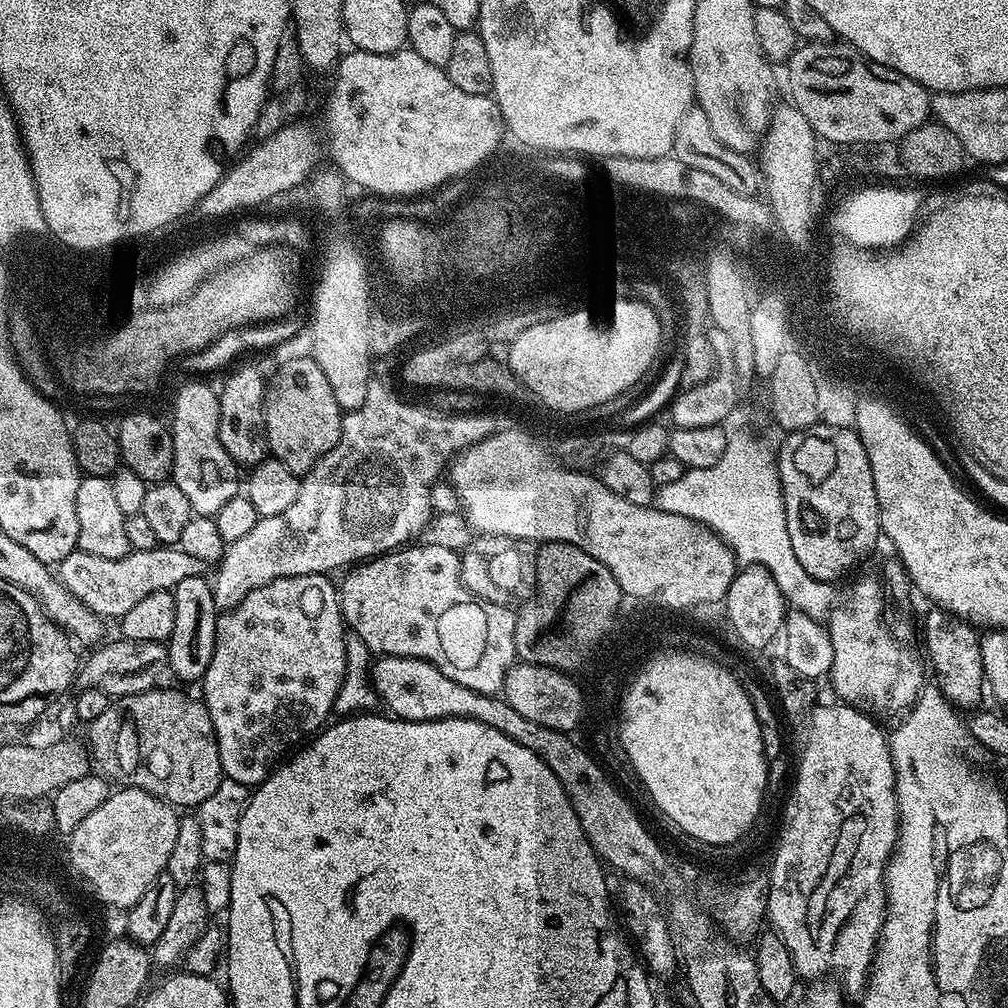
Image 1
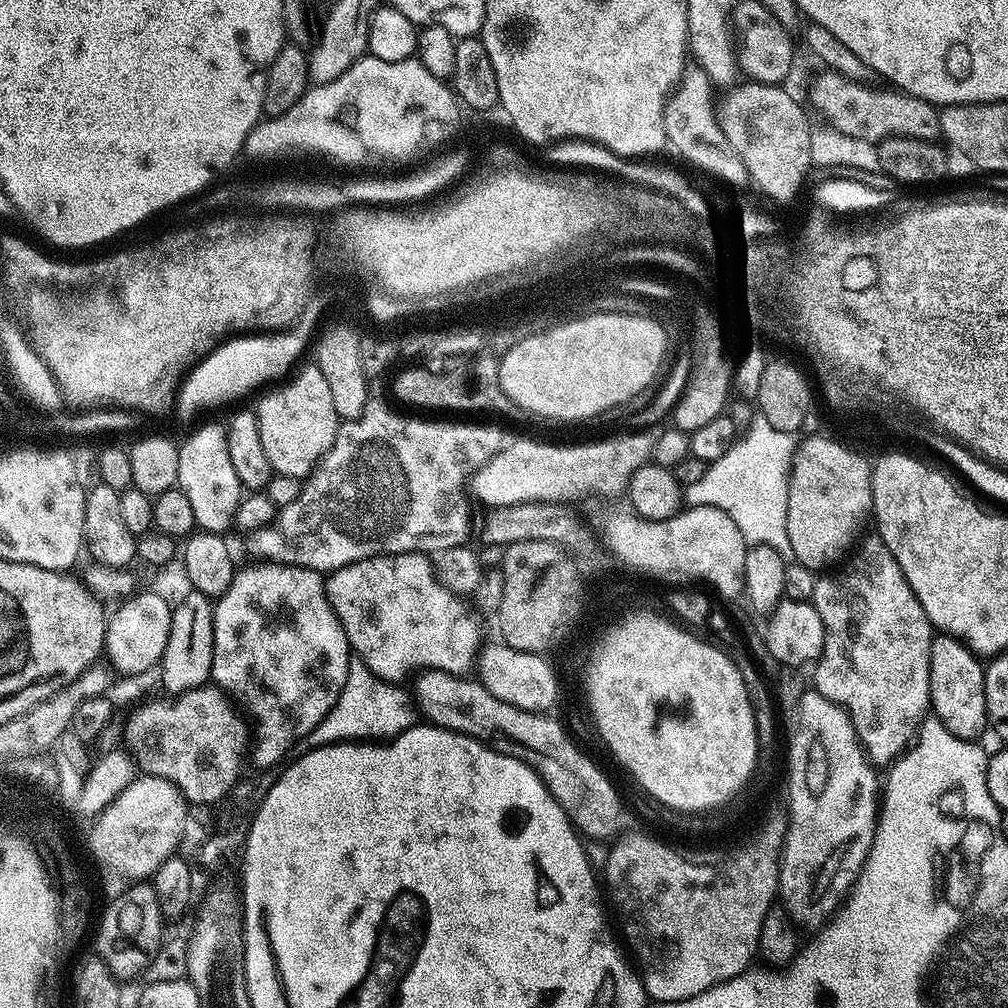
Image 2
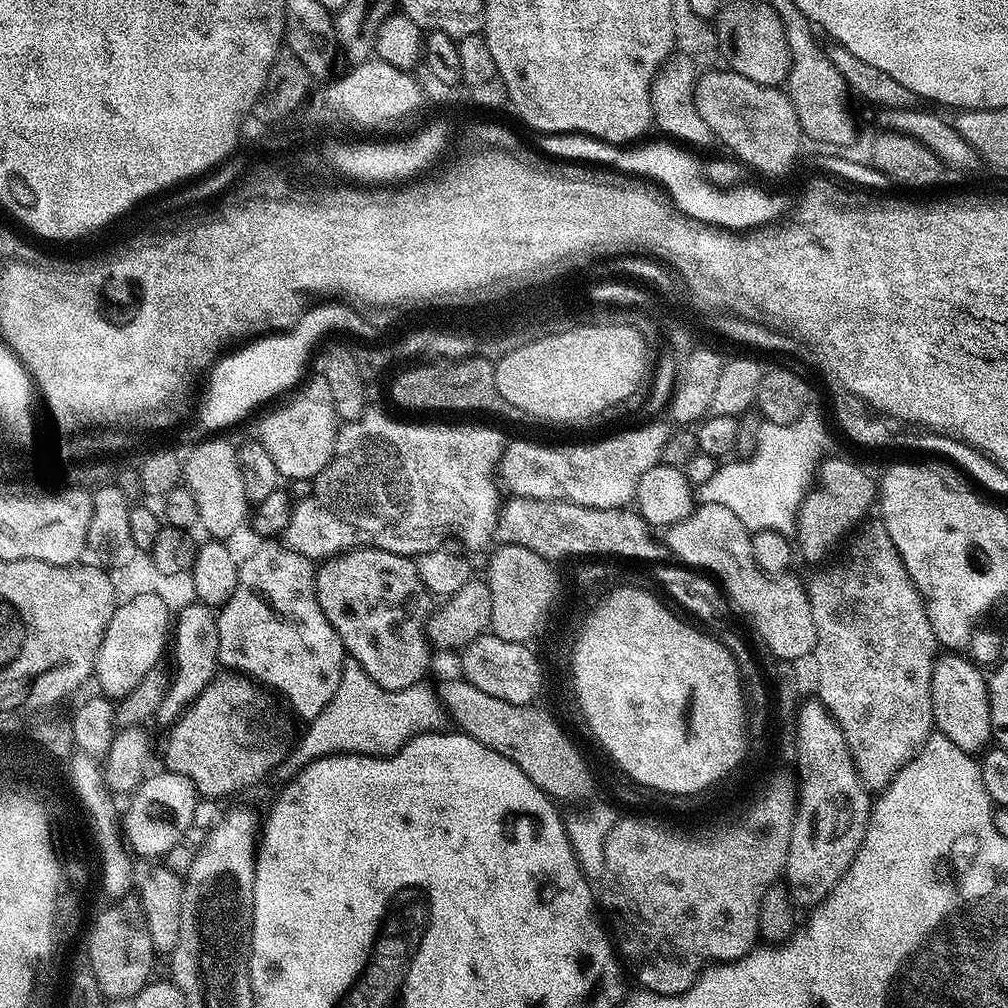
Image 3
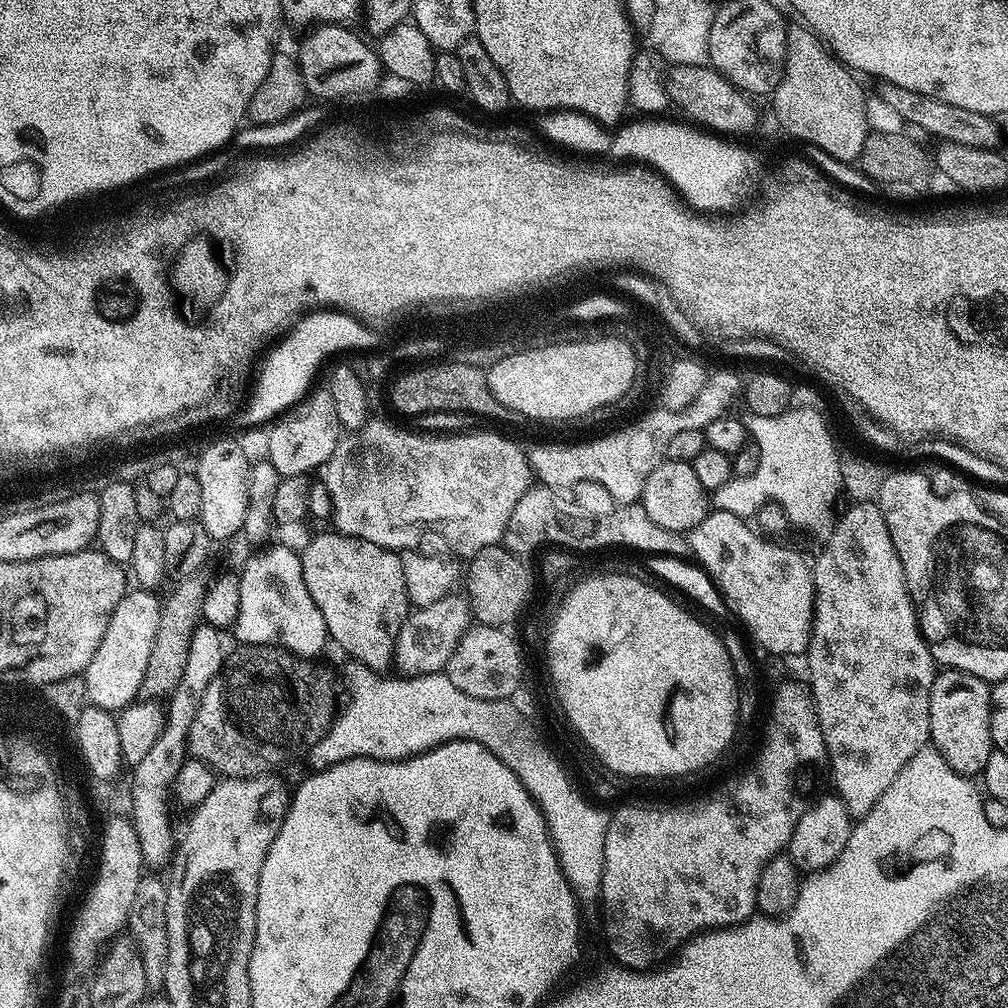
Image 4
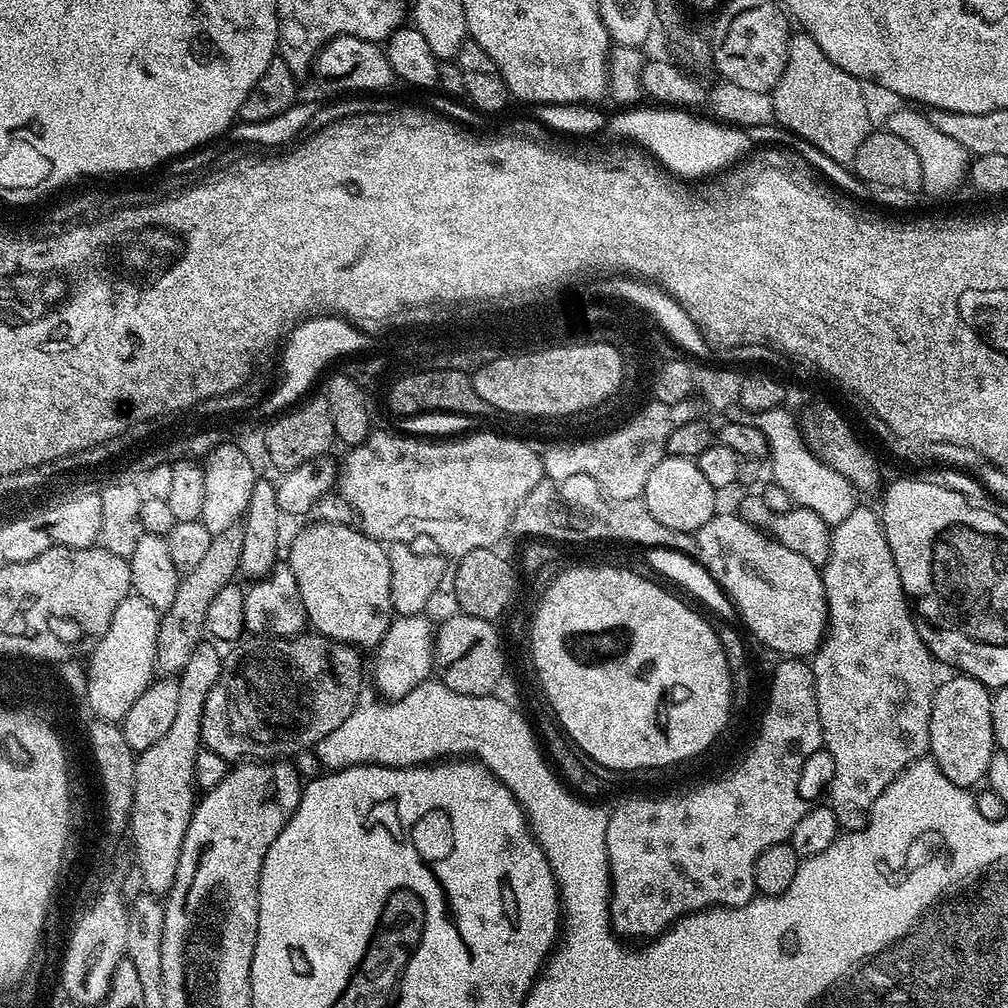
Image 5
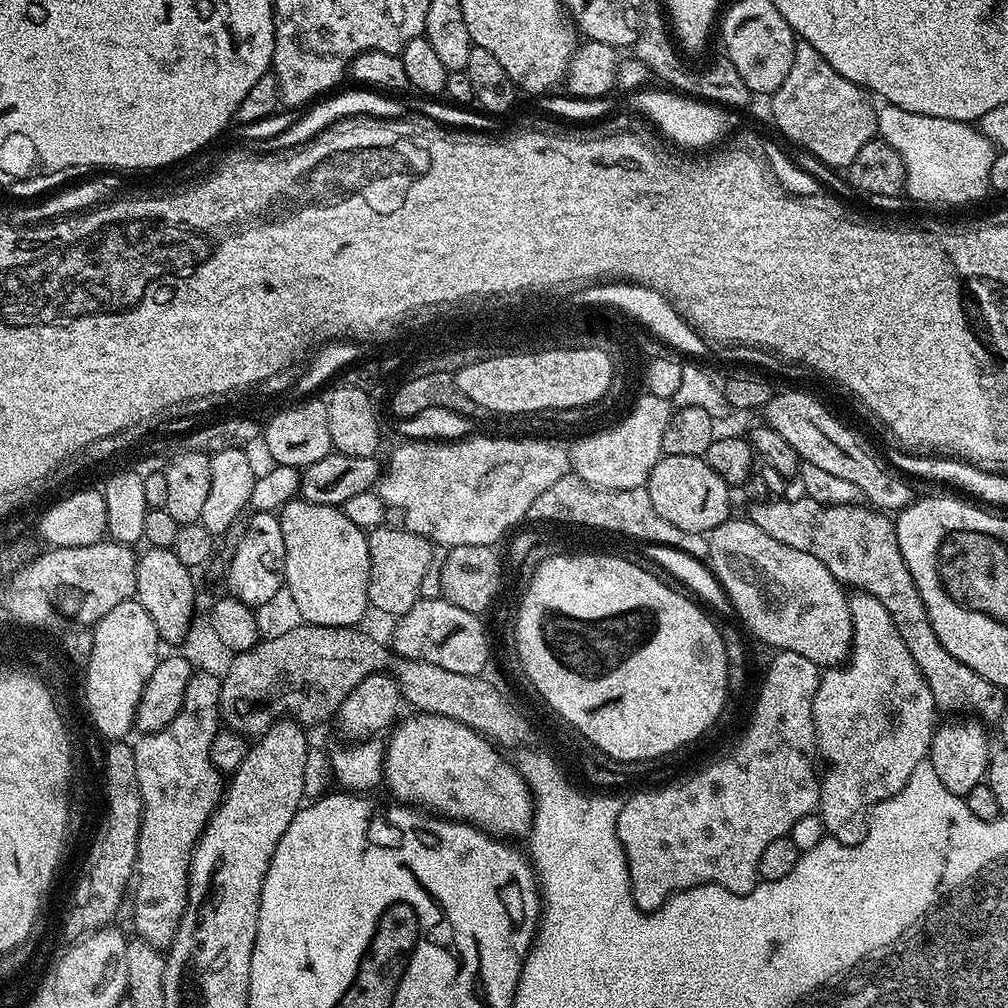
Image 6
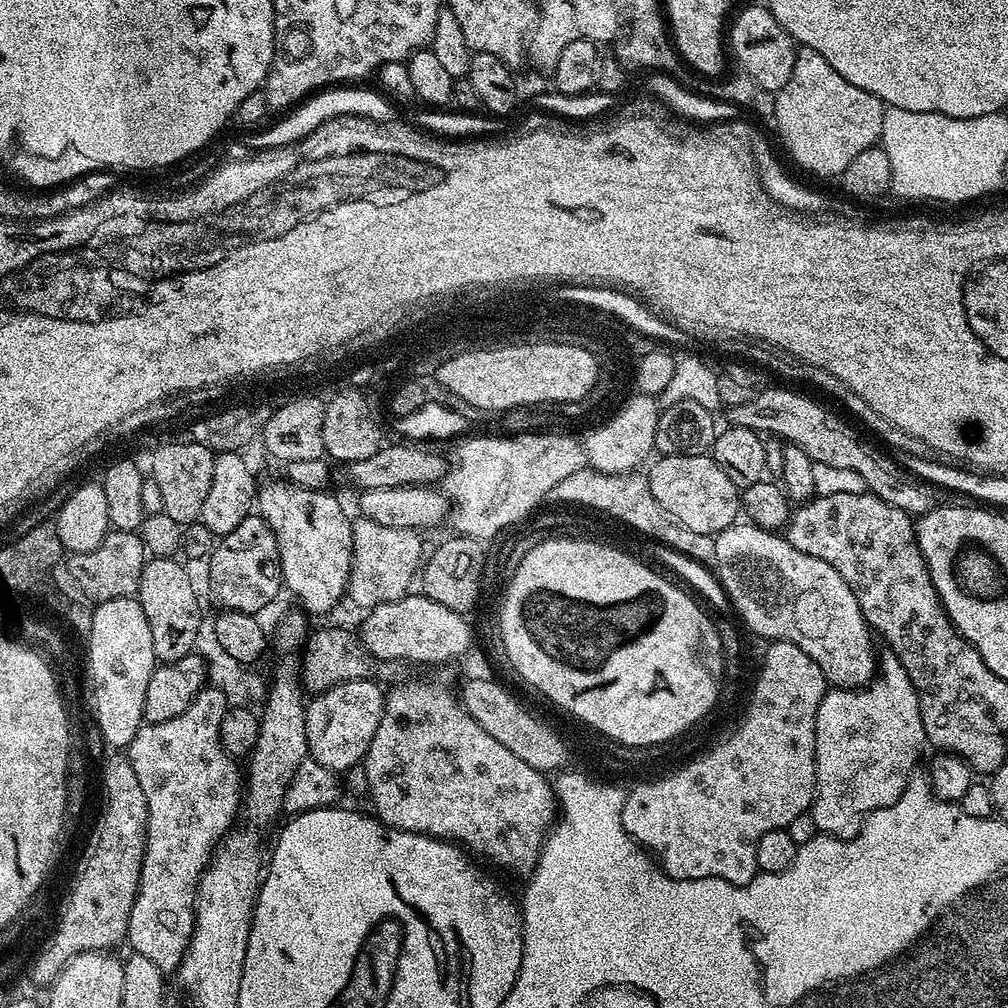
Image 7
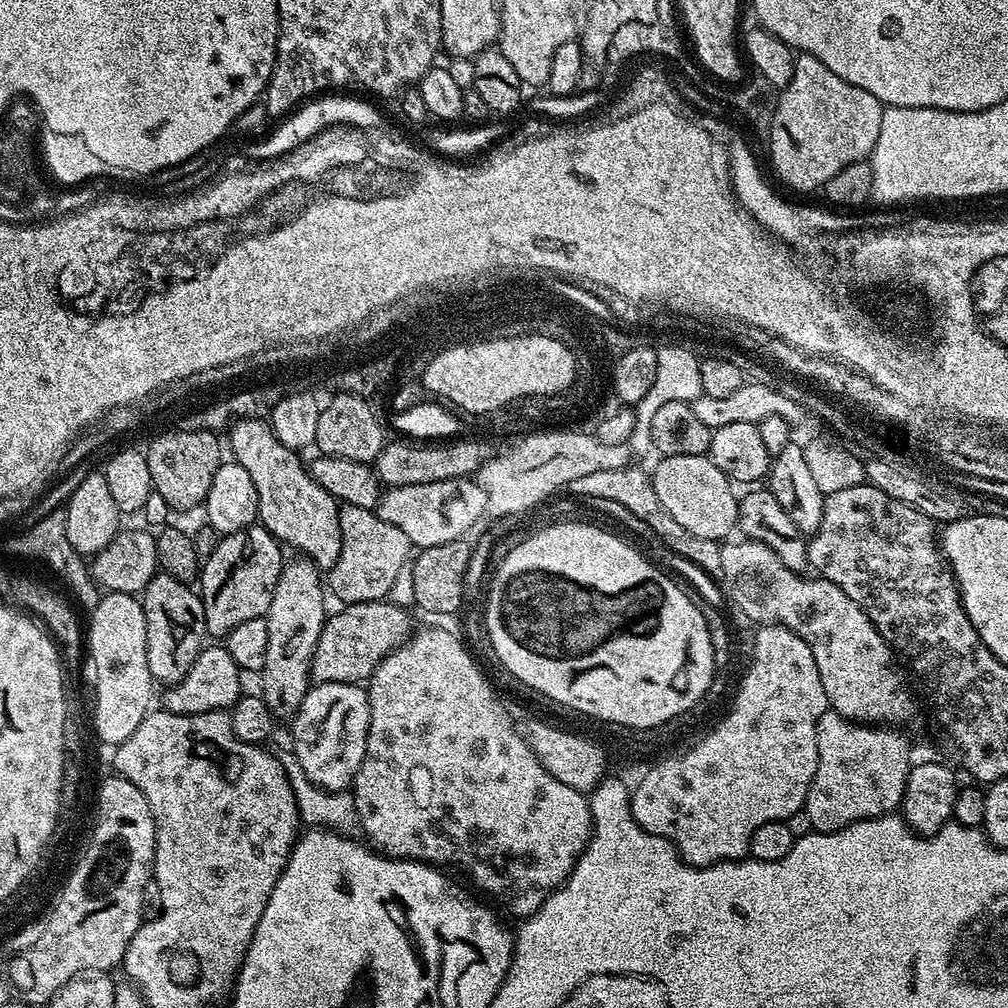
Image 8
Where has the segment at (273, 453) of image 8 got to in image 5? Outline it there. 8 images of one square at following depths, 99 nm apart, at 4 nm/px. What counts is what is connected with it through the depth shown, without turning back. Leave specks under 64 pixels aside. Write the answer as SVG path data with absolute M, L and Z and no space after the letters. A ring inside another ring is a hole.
M315 522L304 528L286 548L286 566L298 582L298 594L304 607L304 614L309 625L317 633L350 644L361 650L375 649L382 642L386 630L392 625L394 613L390 598L390 560L388 549L381 541L372 540L359 527L352 524L328 524Z

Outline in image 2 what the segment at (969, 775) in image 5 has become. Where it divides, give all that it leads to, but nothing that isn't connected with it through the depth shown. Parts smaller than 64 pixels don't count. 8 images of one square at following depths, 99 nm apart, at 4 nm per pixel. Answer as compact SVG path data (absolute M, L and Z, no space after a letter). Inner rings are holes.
M943 634L933 635L930 646L930 708L935 719L943 722L955 736L963 740L979 741L984 728L986 732L989 727L984 670L981 657L971 652L964 641Z

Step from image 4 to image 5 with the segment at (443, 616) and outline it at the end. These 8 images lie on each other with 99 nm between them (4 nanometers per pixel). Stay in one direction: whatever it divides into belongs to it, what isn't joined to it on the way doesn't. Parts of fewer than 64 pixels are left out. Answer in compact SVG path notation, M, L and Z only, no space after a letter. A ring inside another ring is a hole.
M427 615L418 616L396 616L392 625L386 630L382 642L376 645L374 655L376 661L370 664L370 680L373 680L375 691L379 693L385 701L400 700L410 690L414 690L418 685L425 683L433 675L434 665L432 663L432 645L434 643L434 624L427 620Z

